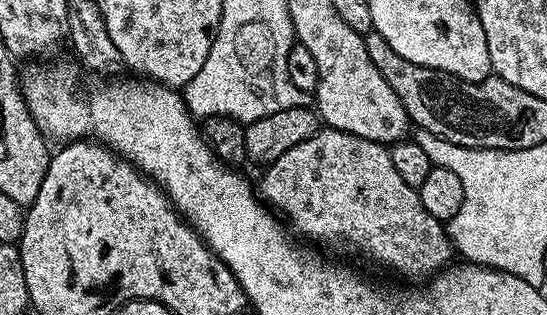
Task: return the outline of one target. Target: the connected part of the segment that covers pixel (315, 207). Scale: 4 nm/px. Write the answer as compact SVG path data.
M321 128L313 137L306 139L306 143L290 147L286 155L278 155L274 163L266 166L260 185L258 181L259 196L308 241L325 241L328 245L348 244L350 248L365 253L370 260L404 277L431 278L453 260L452 240L448 238L445 222L434 219L434 215L422 207L420 190L410 187L398 176L388 150L389 146L346 131Z

